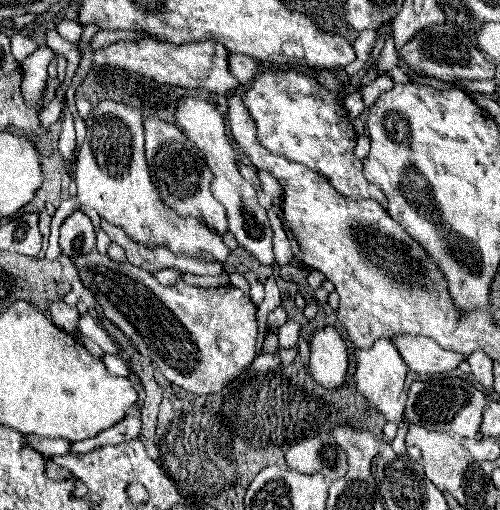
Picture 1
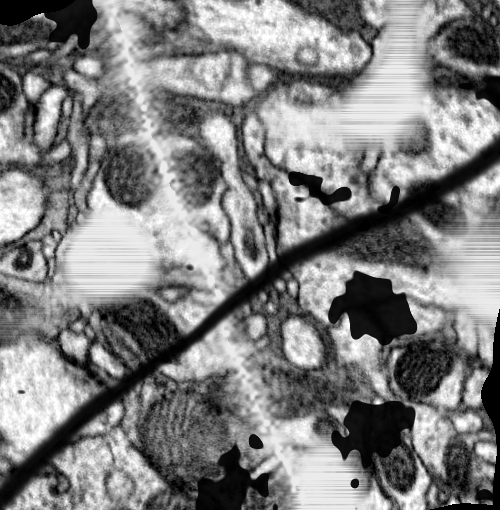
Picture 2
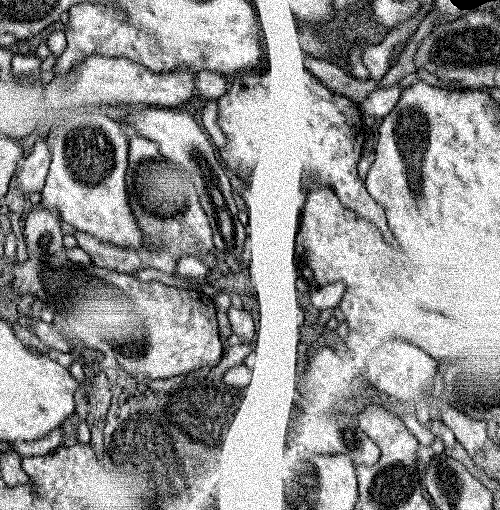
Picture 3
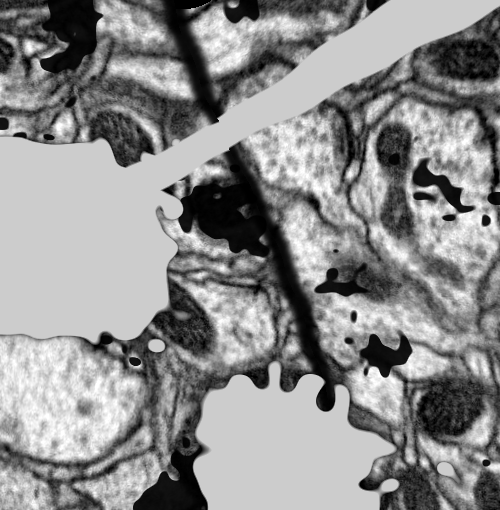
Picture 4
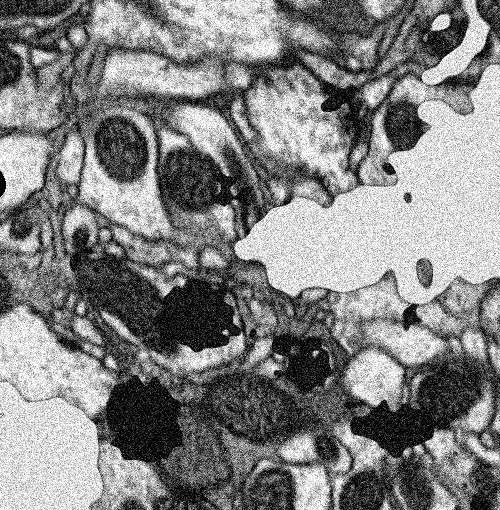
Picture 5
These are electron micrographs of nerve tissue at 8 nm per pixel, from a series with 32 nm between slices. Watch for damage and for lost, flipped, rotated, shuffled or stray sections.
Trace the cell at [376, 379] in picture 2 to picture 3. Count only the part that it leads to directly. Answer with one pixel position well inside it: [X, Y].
[402, 370]

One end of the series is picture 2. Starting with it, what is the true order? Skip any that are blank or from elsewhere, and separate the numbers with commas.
2, 1, 4, 5, 3

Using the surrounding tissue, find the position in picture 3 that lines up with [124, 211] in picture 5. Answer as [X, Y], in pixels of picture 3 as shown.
[89, 218]

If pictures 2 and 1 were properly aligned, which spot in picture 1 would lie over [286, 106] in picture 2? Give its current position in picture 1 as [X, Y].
[276, 95]

